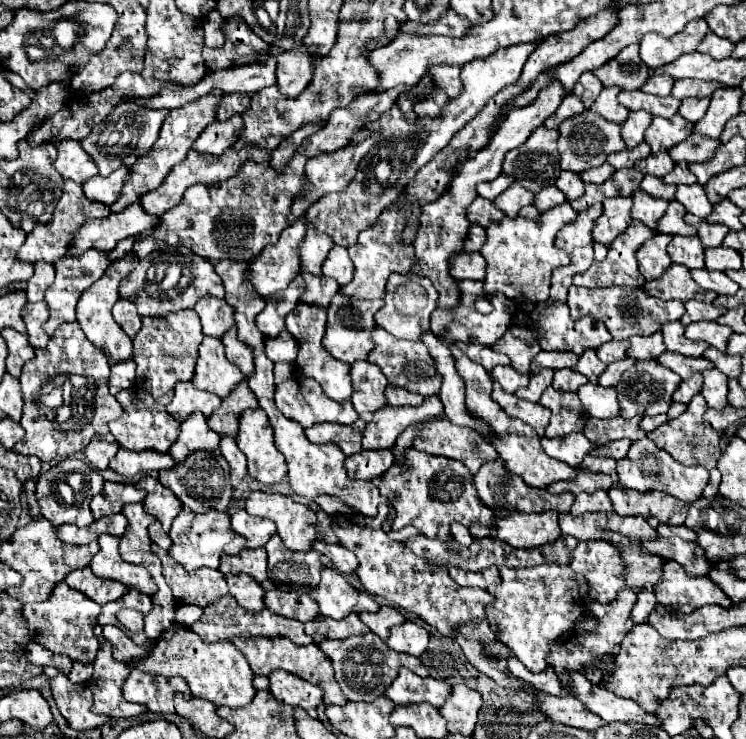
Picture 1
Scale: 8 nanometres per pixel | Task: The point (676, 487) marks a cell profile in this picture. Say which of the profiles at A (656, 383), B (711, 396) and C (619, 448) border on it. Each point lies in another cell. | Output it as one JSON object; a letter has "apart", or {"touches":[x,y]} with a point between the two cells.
{"A":"apart","B":"apart","C":{"touches":[626,453]}}

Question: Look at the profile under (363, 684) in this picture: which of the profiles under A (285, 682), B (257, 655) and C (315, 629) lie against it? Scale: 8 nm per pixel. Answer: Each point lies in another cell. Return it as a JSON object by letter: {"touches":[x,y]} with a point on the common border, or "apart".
{"A":"apart","B":{"touches":[333,671]},"C":{"touches":[344,637]}}

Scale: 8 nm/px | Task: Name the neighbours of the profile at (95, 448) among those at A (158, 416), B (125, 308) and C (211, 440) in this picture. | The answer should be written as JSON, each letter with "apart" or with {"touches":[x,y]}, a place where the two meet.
{"A":{"touches":[115,439]},"B":"apart","C":"apart"}

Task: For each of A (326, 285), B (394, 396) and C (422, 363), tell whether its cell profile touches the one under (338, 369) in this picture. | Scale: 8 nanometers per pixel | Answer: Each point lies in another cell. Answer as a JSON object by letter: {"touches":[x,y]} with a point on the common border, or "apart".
{"A":{"touches":[312,305]},"B":"apart","C":"apart"}

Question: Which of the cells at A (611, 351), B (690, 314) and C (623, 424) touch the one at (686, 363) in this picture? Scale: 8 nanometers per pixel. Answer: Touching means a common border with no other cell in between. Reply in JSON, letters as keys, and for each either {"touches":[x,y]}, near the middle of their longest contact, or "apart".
{"A":"apart","B":"apart","C":"apart"}

